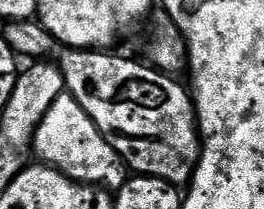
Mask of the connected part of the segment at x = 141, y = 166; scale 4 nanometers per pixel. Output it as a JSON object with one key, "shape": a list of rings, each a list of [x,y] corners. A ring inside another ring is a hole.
{"shape":[[[64,48],[59,51],[58,65],[64,77],[64,89],[94,120],[98,132],[124,159],[129,171],[140,176],[161,178],[177,188],[187,187],[196,171],[200,159],[200,139],[196,124],[196,111],[192,104],[192,95],[176,83],[175,77],[169,76],[143,61],[135,62],[132,58],[119,58],[116,52],[98,50],[73,50]]]}

